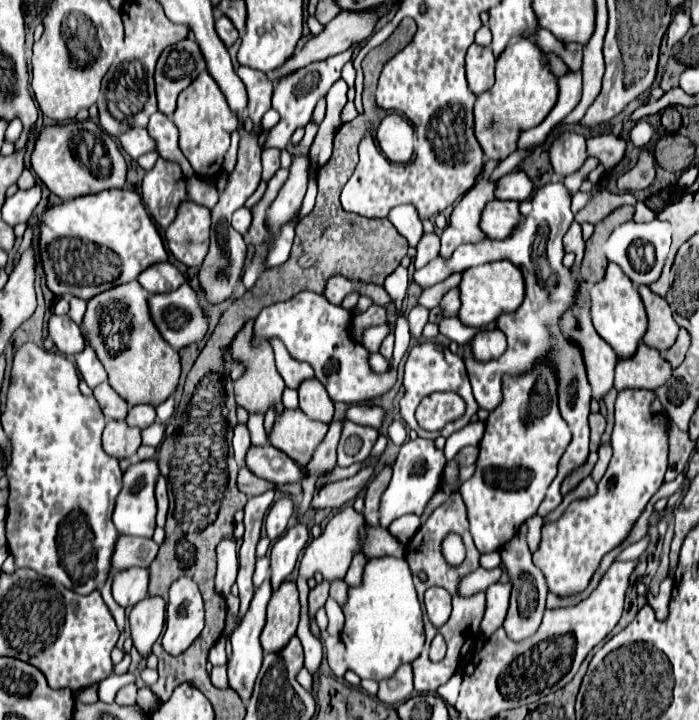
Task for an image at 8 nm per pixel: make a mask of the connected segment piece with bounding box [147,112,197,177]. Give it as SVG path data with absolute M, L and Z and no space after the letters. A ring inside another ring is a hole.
M155 112L155 114L151 116L151 120L149 120L147 132L149 132L149 136L155 140L155 144L157 144L155 150L157 150L157 154L159 154L163 160L169 160L169 162L179 164L186 177L197 176L185 156L181 154L179 146L177 146L179 132L177 132L177 128L175 128L175 124L173 124L171 118L167 118L167 116L161 114L161 112Z

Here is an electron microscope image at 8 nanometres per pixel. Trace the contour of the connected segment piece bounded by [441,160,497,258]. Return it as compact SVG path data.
M487 160L485 176L481 178L481 182L477 186L473 186L461 198L461 202L455 206L451 220L449 220L449 226L441 234L441 256L449 258L459 244L479 242L481 238L485 238L485 234L479 228L479 218L481 218L485 204L495 198L493 196L495 182L489 182L489 176L491 176L495 166L497 166L497 162Z

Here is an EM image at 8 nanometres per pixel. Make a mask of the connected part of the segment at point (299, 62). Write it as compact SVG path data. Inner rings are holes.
M341 12L341 14L337 14L337 16L325 26L325 30L323 30L319 36L313 36L303 48L299 48L289 60L285 60L285 64L283 64L279 70L273 72L273 78L271 78L271 80L277 82L279 78L285 78L285 74L289 76L289 74L297 72L299 68L305 68L307 64L311 64L311 62L315 62L315 60L325 60L325 58L329 58L329 56L335 56L335 54L347 50L353 42L365 42L365 40L373 34L377 20L379 20L377 12Z

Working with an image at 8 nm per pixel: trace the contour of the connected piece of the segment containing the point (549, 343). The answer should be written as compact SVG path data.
M549 182L541 188L535 190L535 194L531 196L531 204L533 210L523 218L523 222L515 228L515 266L521 268L523 278L525 278L525 300L521 304L521 308L517 308L517 312L507 312L497 316L495 324L497 328L501 328L507 336L507 350L505 354L501 354L501 358L497 360L489 360L489 362L481 362L473 358L471 352L471 344L463 344L463 360L467 366L467 374L473 386L473 394L475 400L481 408L485 410L493 410L495 406L499 406L501 402L501 374L523 374L525 370L529 370L537 360L541 360L543 356L549 356L549 362L557 368L557 376L559 376L559 408L561 408L561 416L571 428L571 444L567 446L565 454L561 456L559 462L559 472L555 476L555 480L551 482L545 500L539 506L539 516L549 514L553 508L557 508L561 504L561 482L567 478L567 474L571 474L573 470L577 470L579 466L583 466L589 458L589 424L587 424L587 416L589 416L589 400L591 400L591 388L587 384L587 374L585 374L585 364L581 358L581 352L575 344L569 344L567 340L563 340L561 332L559 332L559 318L565 312L565 308L569 308L573 304L573 290L575 290L575 280L571 276L571 270L565 268L561 264L565 252L563 252L563 244L561 238L565 236L567 228L573 222L573 212L571 212L571 194L565 188L563 182Z

